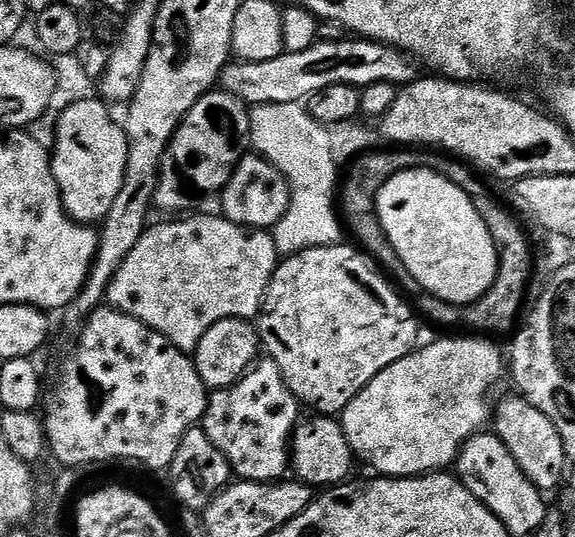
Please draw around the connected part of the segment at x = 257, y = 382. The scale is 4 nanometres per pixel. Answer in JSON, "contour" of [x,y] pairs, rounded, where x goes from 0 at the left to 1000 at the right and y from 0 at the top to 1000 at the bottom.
{"contour":[[[456,667],[402,723],[363,732],[348,793],[369,816],[369,831],[397,853],[400,877],[414,894],[466,901],[492,892],[506,870],[504,821],[523,767],[527,754],[501,726],[487,682],[473,669]]]}

